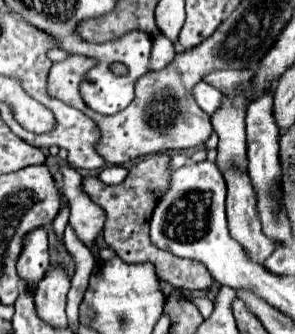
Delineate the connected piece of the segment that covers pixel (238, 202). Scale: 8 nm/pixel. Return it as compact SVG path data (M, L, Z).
M228 170L224 178L228 184L226 214L230 236L238 244L242 244L250 260L258 260L258 264L262 264L274 252L274 244L262 234L260 220L256 214L256 194L252 182L246 174L234 170Z

